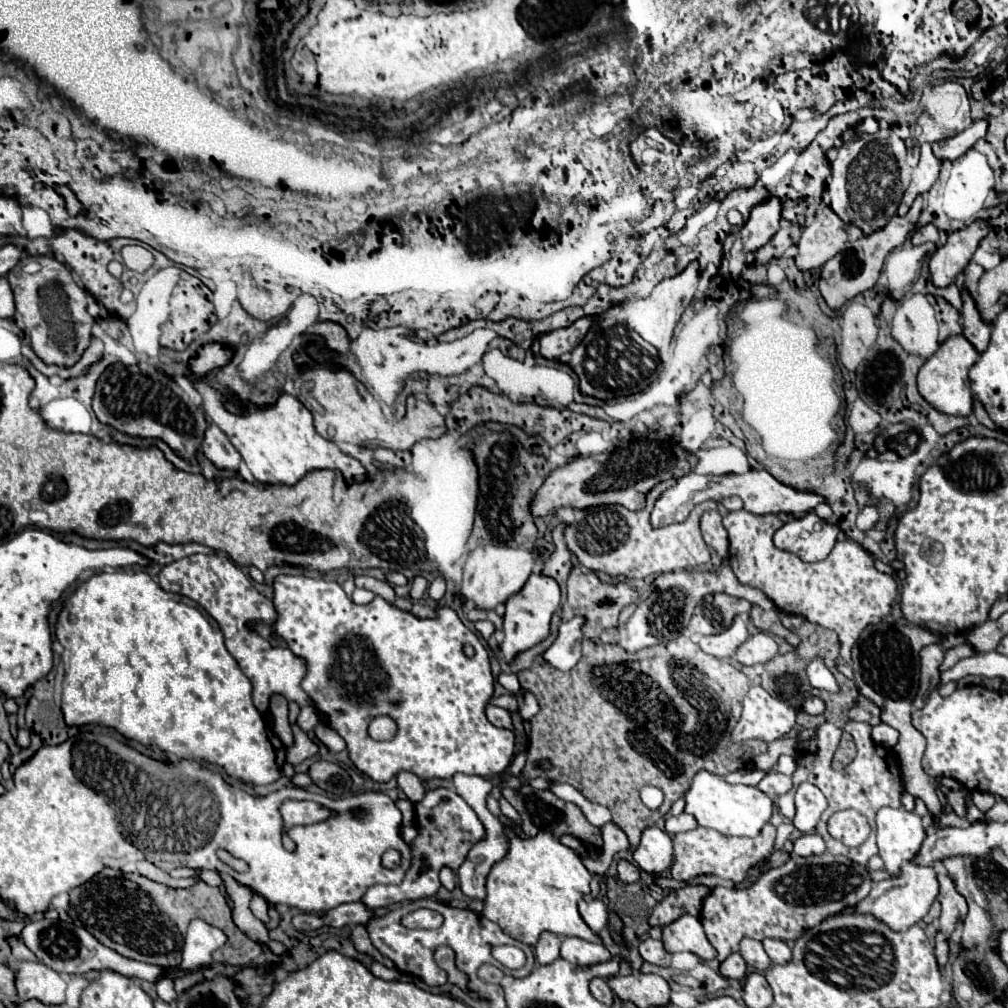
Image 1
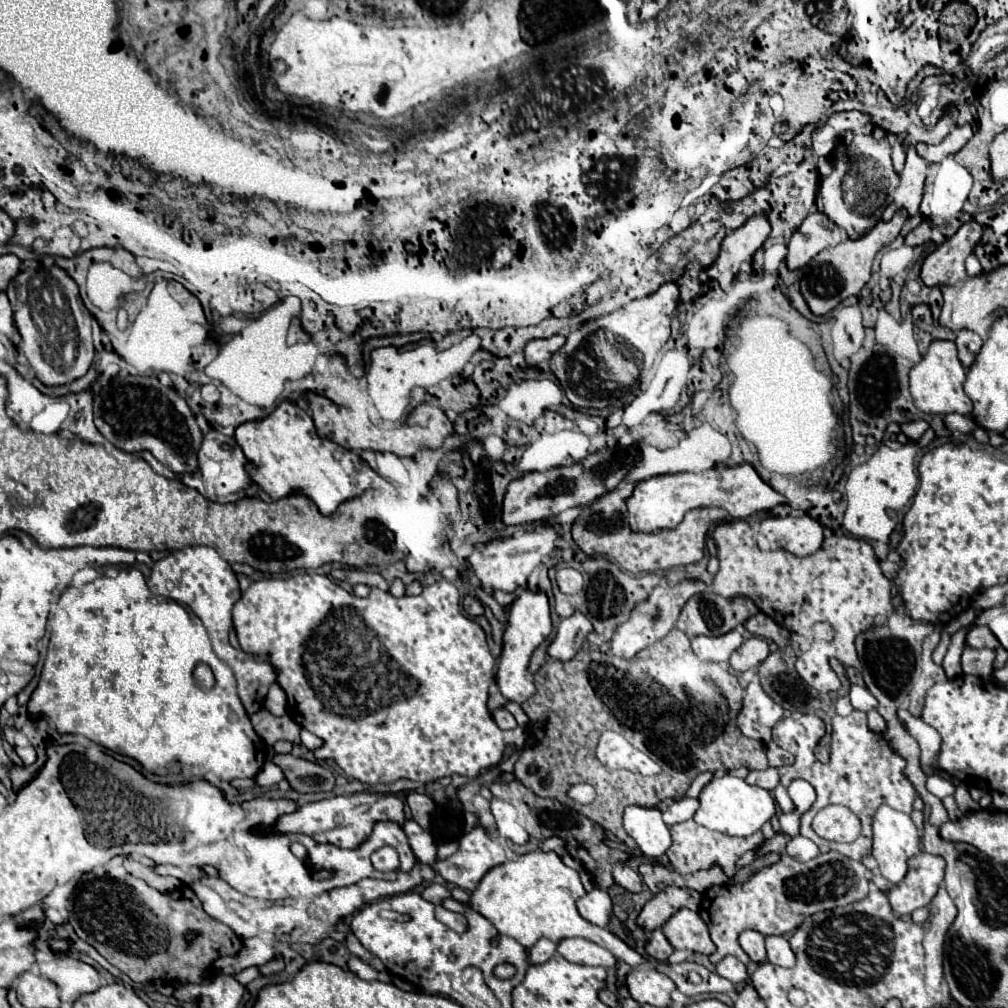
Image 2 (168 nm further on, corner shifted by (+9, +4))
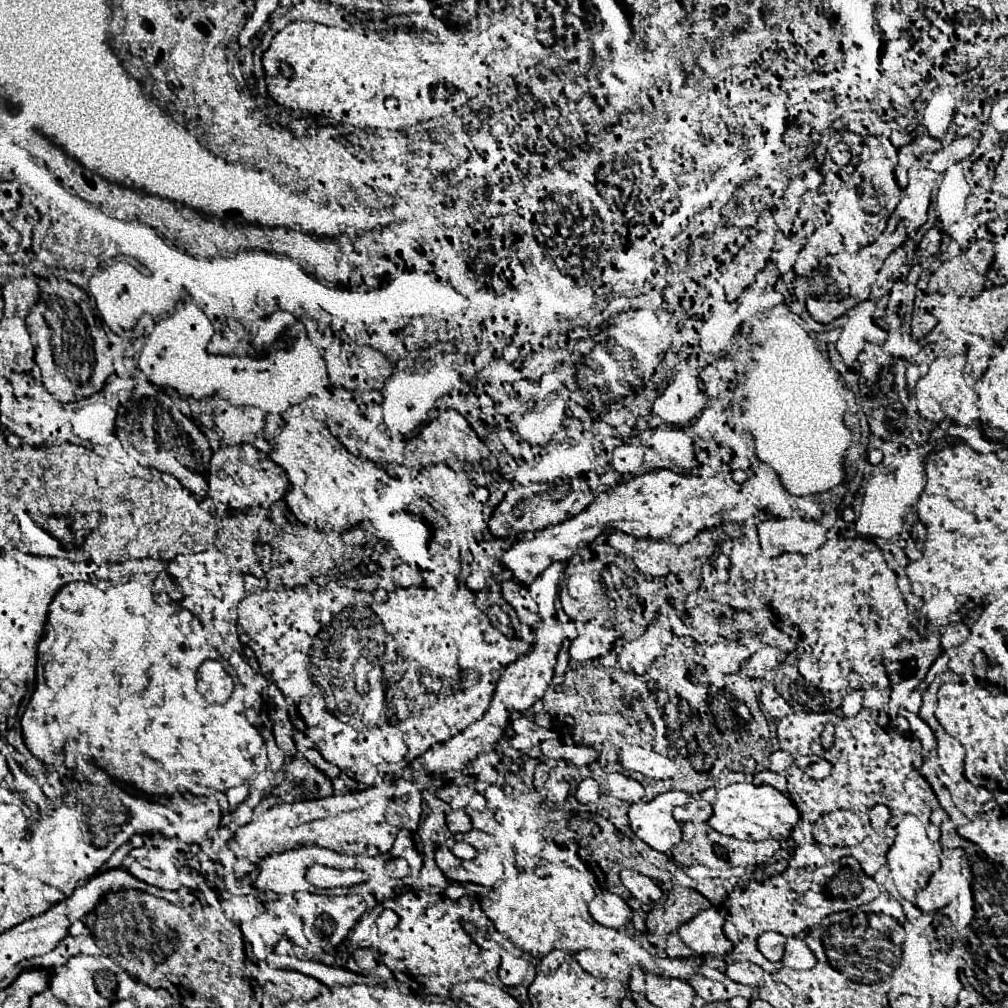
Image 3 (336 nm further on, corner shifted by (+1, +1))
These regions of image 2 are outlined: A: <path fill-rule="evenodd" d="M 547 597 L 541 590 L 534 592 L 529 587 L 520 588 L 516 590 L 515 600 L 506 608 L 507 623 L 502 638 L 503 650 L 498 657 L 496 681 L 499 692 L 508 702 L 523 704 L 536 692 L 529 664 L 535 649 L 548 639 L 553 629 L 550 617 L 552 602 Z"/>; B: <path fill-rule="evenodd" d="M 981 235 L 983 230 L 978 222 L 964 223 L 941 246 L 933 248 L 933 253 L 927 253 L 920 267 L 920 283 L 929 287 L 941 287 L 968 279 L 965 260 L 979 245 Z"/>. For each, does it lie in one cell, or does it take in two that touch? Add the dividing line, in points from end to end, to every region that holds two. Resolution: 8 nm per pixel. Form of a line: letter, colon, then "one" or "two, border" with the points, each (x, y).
A: one
B: one

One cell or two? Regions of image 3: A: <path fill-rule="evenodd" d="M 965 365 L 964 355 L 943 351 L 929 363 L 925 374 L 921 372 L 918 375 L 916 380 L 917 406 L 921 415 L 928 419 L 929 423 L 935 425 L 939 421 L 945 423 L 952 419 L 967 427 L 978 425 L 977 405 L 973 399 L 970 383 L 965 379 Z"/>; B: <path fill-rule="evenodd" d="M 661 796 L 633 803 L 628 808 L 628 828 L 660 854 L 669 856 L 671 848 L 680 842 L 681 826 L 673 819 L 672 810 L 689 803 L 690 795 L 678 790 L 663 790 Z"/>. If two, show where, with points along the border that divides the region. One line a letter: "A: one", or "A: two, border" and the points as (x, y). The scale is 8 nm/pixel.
A: one
B: one

